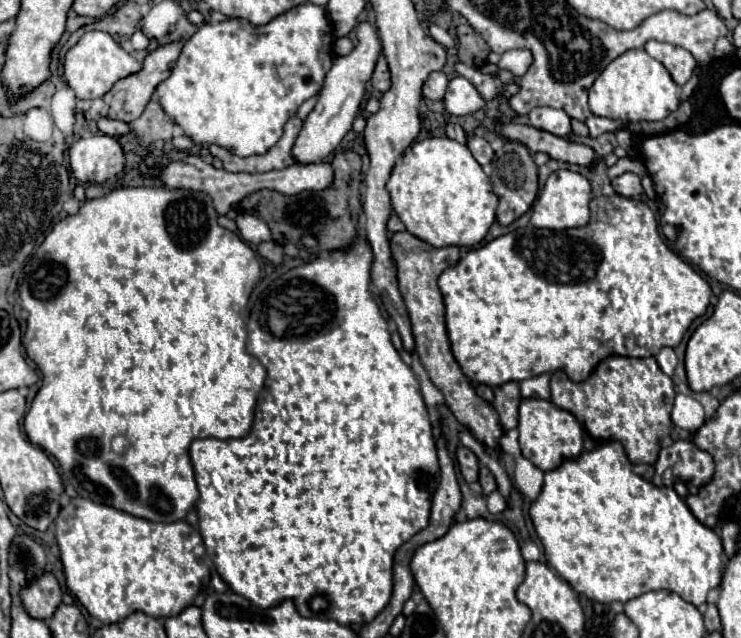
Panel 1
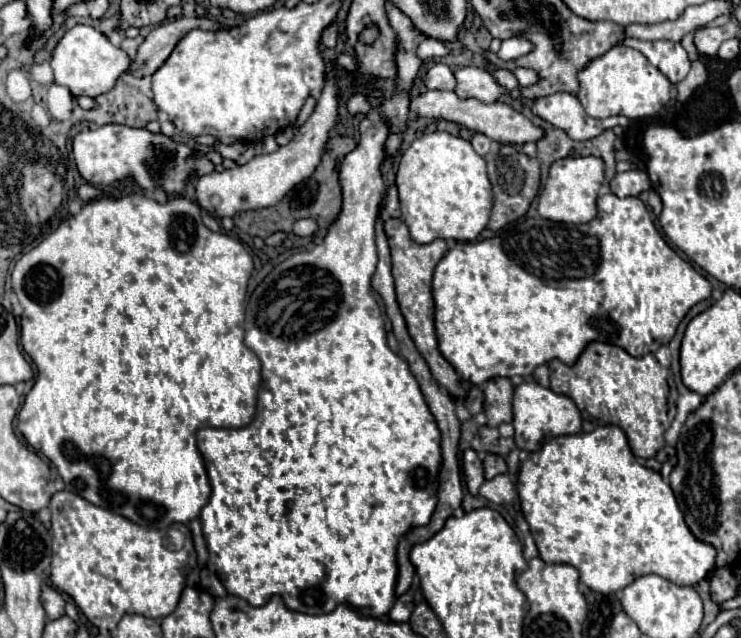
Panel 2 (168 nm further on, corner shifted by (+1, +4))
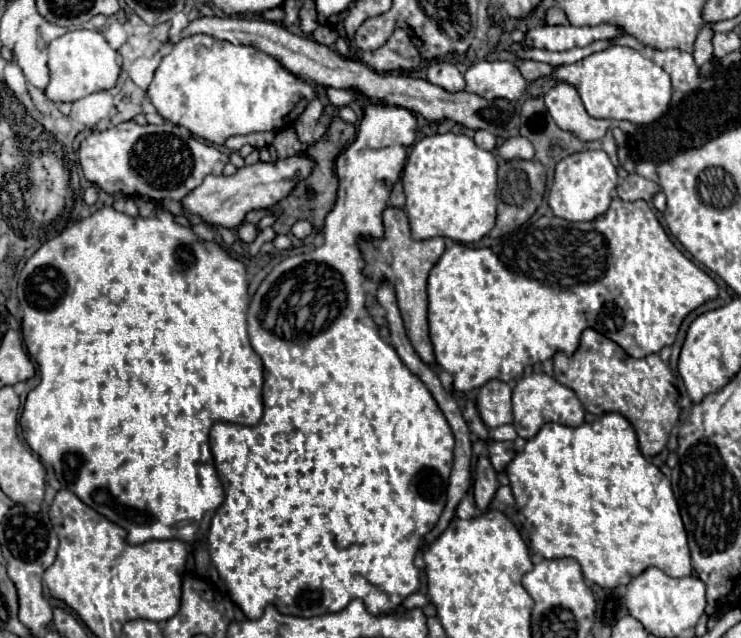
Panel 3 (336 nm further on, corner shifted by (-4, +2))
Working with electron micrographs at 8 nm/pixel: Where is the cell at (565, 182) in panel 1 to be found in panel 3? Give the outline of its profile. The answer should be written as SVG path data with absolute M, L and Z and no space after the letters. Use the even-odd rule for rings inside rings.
M603 150L577 152L563 158L557 164L555 180L549 192L549 206L555 216L571 222L593 220L603 212L607 212L611 202L611 192L615 188L617 188L617 168L613 166L613 162Z

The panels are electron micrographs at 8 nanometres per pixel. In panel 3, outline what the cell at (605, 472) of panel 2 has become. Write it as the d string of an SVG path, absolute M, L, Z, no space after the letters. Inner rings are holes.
M609 412L603 414L601 418L593 420L593 422L583 422L581 426L561 426L555 422L547 422L543 424L543 428L525 442L525 448L521 452L517 452L517 456L511 460L511 464L507 464L505 474L509 478L509 486L515 498L515 506L519 508L519 512L525 516L525 530L529 532L529 540L531 540L531 550L535 554L541 554L543 558L575 558L579 562L579 566L583 568L583 576L587 580L591 580L593 584L601 586L601 588L617 588L617 586L625 586L629 584L635 576L639 576L643 570L647 570L649 566L655 566L659 570L663 570L669 576L681 578L681 576L689 576L693 566L691 566L691 556L689 556L689 546L687 546L687 534L679 516L679 506L677 500L673 496L671 490L671 482L669 478L655 466L649 464L637 444L637 436L633 426L629 424L629 420L619 414L619 412Z

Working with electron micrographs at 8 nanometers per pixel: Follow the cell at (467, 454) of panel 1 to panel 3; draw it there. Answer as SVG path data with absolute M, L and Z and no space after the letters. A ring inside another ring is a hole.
M481 456L477 462L477 474L475 474L475 502L483 512L489 508L489 502L493 500L497 488L499 488L497 472L495 468L491 468L489 458Z

